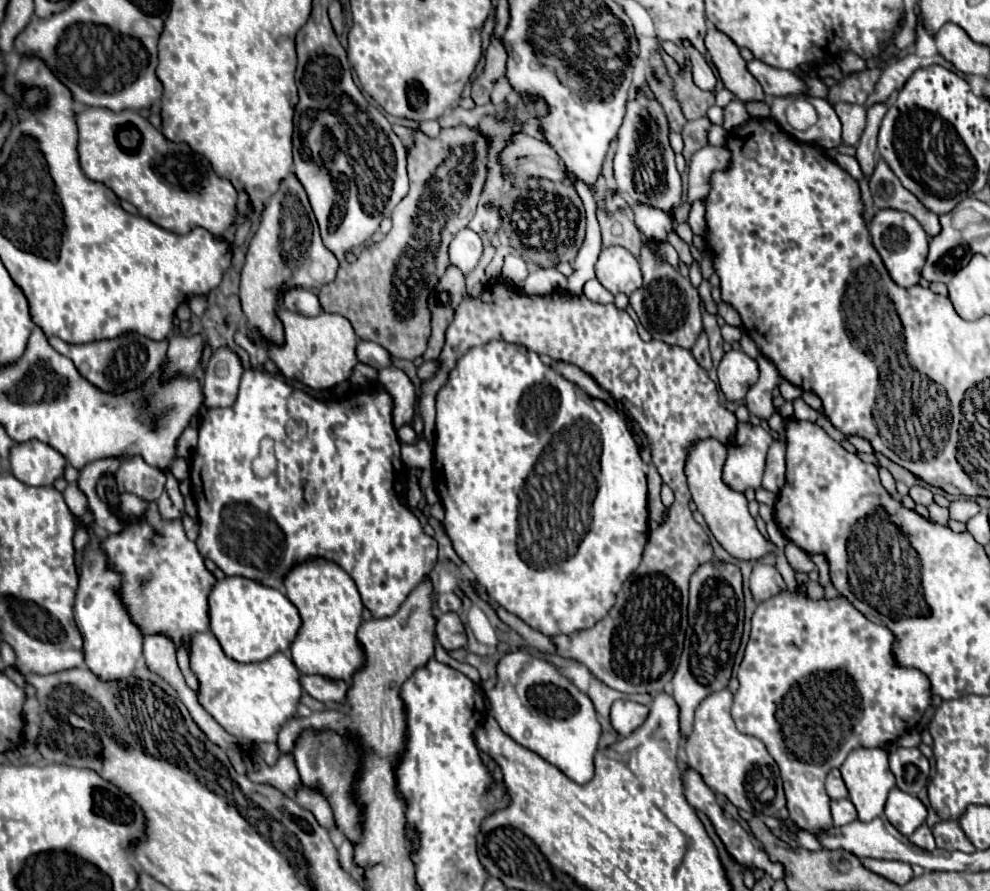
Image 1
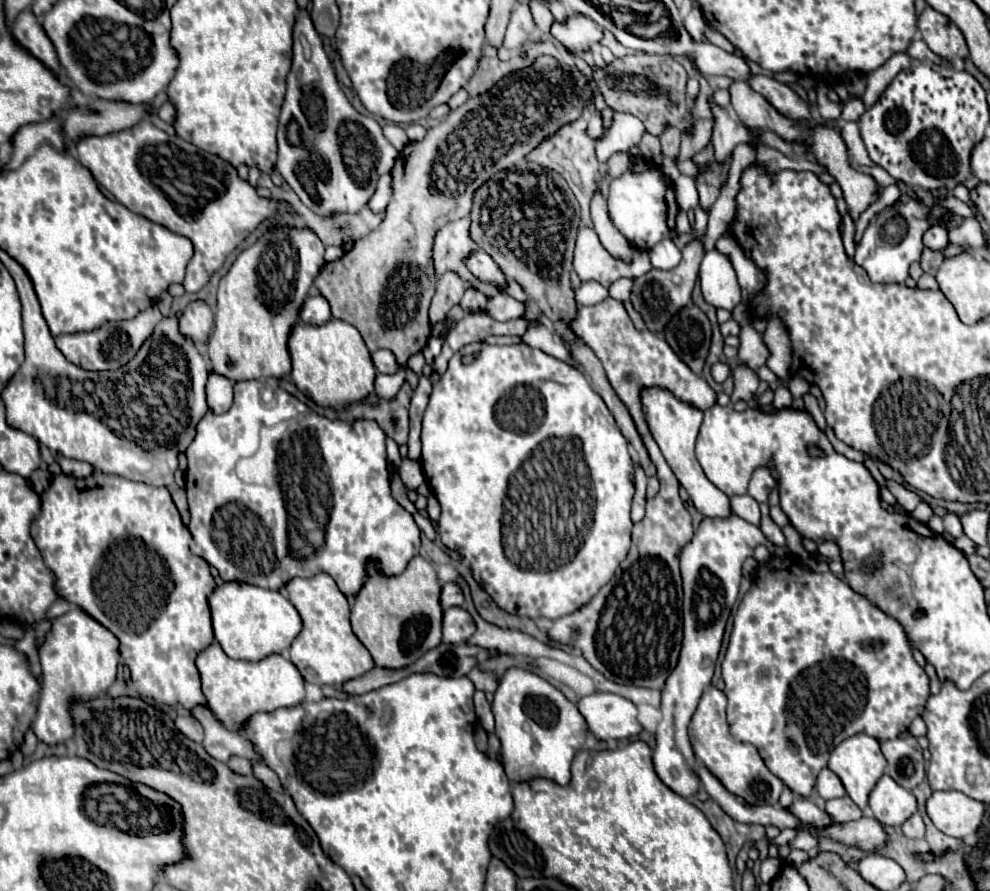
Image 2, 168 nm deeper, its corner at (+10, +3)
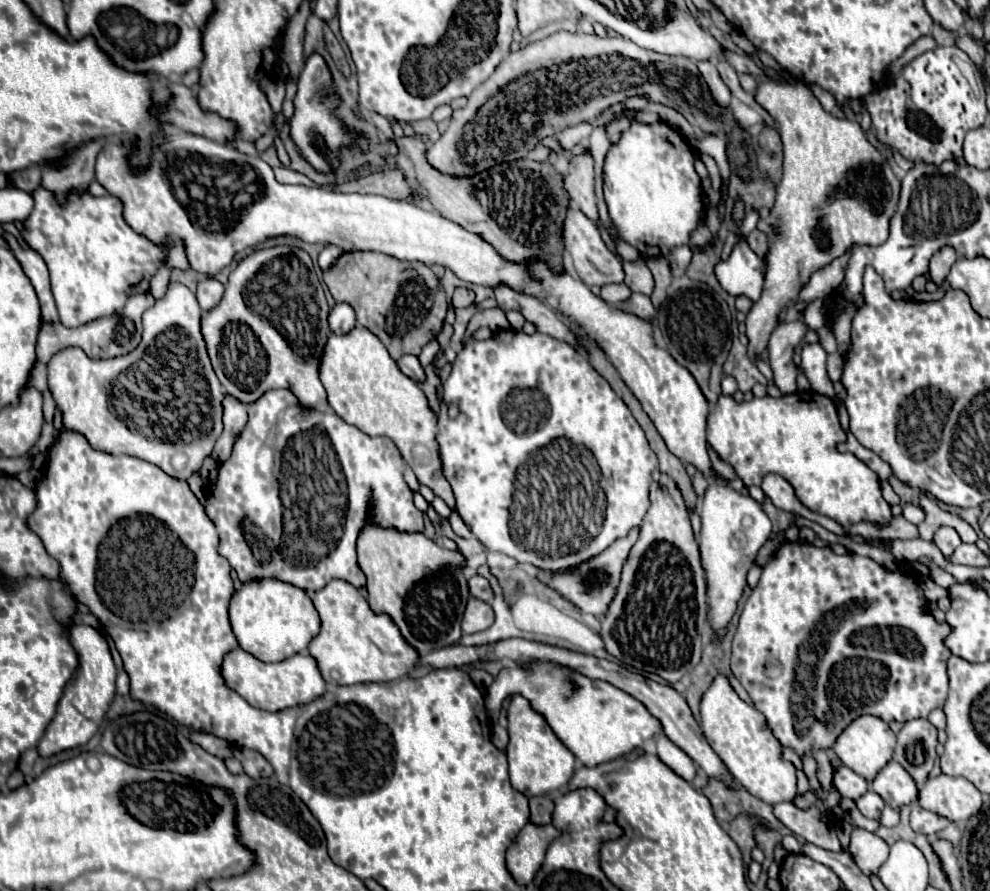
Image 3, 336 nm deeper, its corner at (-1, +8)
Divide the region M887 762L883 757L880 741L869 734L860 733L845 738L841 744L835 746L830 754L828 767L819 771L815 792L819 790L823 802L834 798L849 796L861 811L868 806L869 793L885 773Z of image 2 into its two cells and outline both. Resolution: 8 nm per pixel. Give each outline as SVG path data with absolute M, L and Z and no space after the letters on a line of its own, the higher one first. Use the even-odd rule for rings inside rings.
M860 733L845 738L841 744L835 746L829 757L828 768L839 776L849 798L863 811L868 806L869 793L885 773L886 764L880 741L869 734Z
M828 767L819 771L816 780L815 792L819 790L823 802L827 800L833 800L834 798L843 798L848 796L843 782L839 779L839 776L832 772Z

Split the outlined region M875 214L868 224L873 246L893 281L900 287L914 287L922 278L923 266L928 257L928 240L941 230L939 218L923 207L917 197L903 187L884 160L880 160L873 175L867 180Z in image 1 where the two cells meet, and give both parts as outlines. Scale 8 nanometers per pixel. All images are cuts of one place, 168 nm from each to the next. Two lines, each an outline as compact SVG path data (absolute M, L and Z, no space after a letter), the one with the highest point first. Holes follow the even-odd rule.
M880 160L873 175L867 180L875 210L897 209L913 215L926 231L926 236L935 236L941 230L939 218L923 207L917 197L903 187L895 173L884 160Z
M891 208L879 209L870 220L868 229L873 246L878 251L893 281L905 288L919 284L926 257L928 257L929 240L919 221L905 211Z

